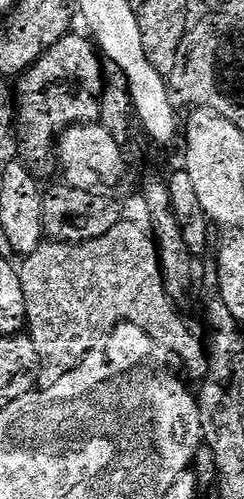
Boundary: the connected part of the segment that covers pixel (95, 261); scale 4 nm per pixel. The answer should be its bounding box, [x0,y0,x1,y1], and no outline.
[19,221,209,380]

